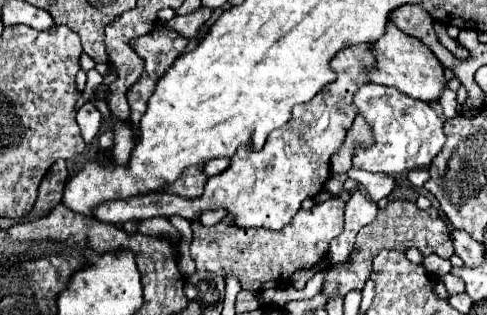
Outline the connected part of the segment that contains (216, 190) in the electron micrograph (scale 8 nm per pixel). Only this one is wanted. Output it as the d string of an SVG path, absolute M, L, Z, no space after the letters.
M370 44L340 50L334 56L334 62L330 62L330 68L336 72L336 80L330 82L330 86L326 86L326 90L322 90L310 104L294 106L290 122L278 132L272 132L260 152L238 150L224 172L208 178L202 196L184 198L168 192L154 192L130 200L110 200L96 206L94 216L108 224L126 224L132 220L174 214L194 220L208 210L222 208L238 228L284 228L298 212L300 204L308 196L316 196L326 186L326 180L330 178L330 156L340 150L346 132L354 122L356 110L352 108L352 96L368 82L366 68L372 64L374 56L370 52Z

